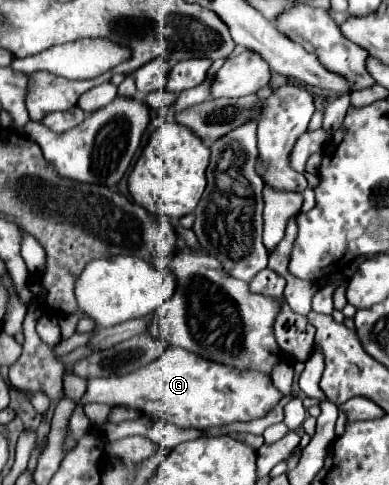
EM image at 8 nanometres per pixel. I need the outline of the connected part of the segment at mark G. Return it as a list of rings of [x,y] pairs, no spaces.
[[[170,346],[156,362],[136,370],[134,374],[88,380],[88,390],[78,406],[82,408],[86,402],[126,406],[140,410],[146,416],[158,416],[180,428],[202,430],[264,418],[280,404],[282,398],[282,392],[266,374],[258,374],[256,370],[230,370],[230,366],[222,366],[218,362],[198,358],[198,354],[190,354],[178,346]]]

